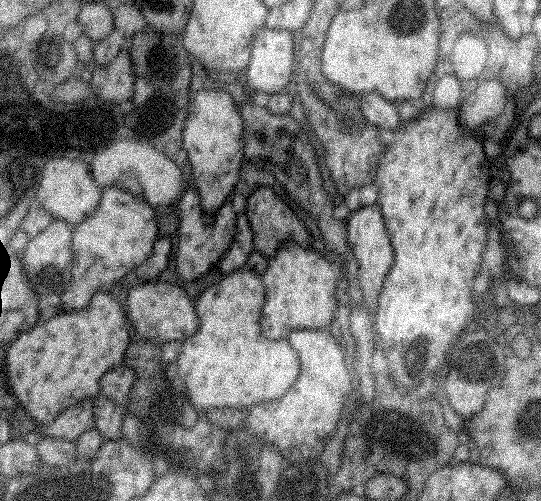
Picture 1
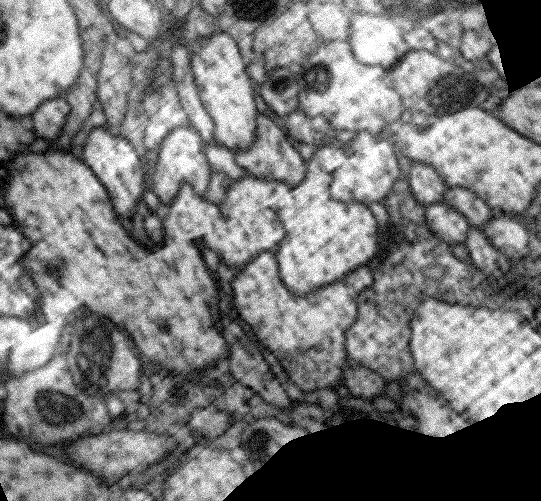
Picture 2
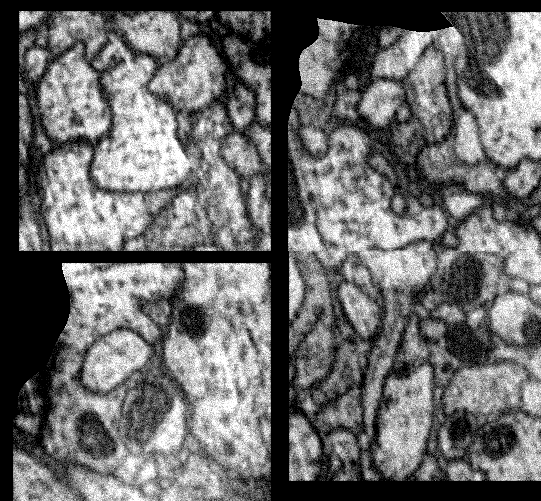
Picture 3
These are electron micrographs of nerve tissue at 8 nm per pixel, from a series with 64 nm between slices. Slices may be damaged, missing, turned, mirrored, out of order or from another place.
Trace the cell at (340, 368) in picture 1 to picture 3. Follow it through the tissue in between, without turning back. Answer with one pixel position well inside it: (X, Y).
(88, 227)

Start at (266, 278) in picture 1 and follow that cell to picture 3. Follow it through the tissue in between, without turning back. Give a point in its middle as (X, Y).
(70, 101)

